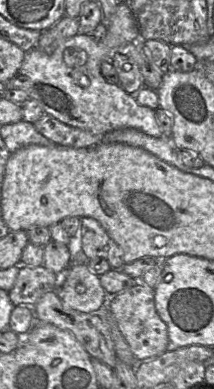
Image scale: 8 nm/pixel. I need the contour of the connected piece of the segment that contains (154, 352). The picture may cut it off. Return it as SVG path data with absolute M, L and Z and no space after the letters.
M138 281L131 288L117 294L109 304L109 309L138 363L161 356L169 349L168 328L156 311L154 289Z

